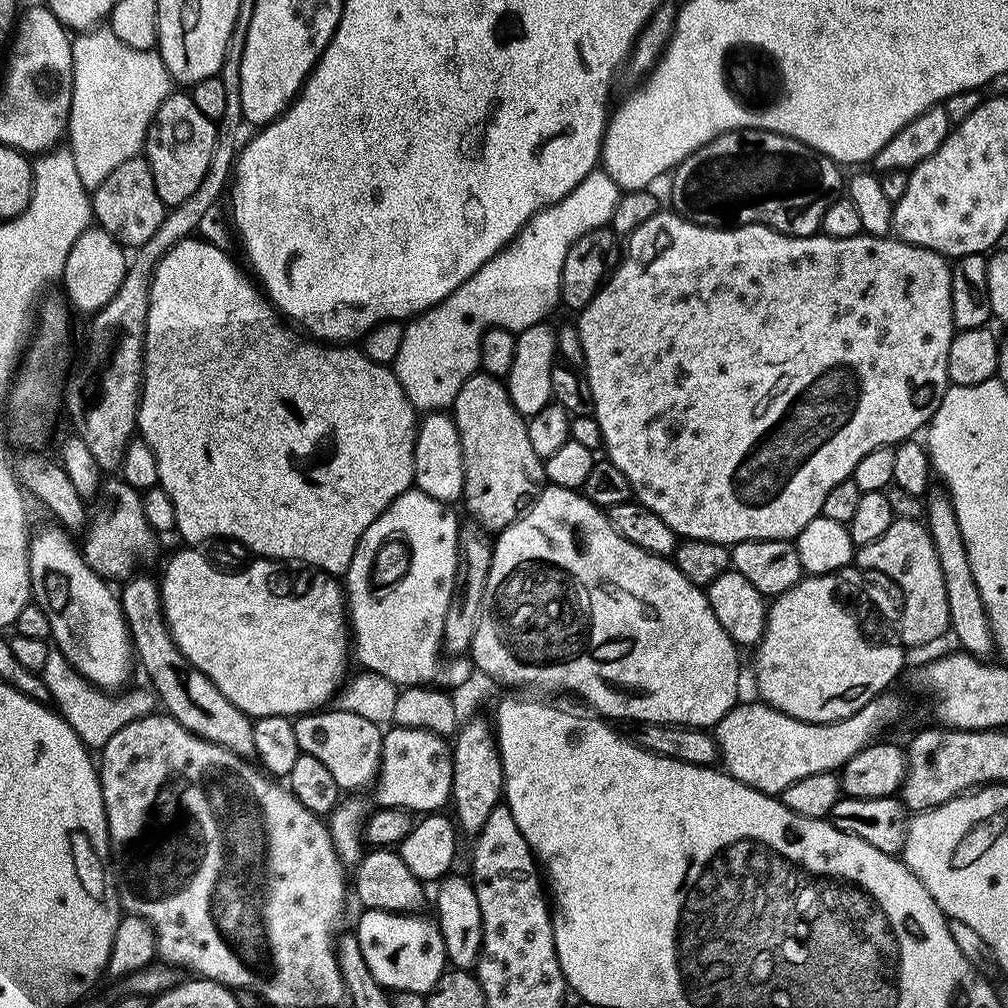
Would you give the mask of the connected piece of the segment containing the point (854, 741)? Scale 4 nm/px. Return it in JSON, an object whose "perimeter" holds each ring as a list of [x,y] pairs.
{"perimeter":[[[892,690],[881,692],[866,702],[862,710],[850,714],[850,718],[829,724],[811,724],[790,718],[763,702],[737,703],[716,723],[714,729],[723,771],[738,782],[774,797],[779,797],[786,786],[794,786],[798,778],[807,778],[809,774],[836,772],[846,762],[850,762],[854,754],[873,743],[883,728],[890,727],[899,718],[900,704],[894,693]]]}

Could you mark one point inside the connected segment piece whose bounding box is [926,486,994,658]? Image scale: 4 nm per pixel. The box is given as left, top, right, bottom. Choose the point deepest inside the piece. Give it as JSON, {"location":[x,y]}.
{"location":[969,622]}

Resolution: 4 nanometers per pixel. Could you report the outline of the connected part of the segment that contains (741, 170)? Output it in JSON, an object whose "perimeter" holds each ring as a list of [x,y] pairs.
{"perimeter":[[[737,128],[722,133],[706,146],[702,146],[694,154],[690,154],[671,173],[672,179],[672,204],[671,207],[679,216],[692,220],[696,224],[705,224],[708,228],[722,228],[725,226],[739,226],[742,224],[765,224],[768,228],[773,228],[775,232],[781,232],[787,236],[815,236],[821,231],[820,223],[828,207],[834,203],[845,191],[846,176],[841,165],[837,161],[831,160],[829,156],[823,156],[820,152],[815,152],[812,148],[807,148],[802,142],[798,142],[789,136],[783,136],[777,132],[768,132],[764,128]]]}

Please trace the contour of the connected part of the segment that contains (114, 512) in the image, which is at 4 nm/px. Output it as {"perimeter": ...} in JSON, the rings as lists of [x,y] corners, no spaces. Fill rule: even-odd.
{"perimeter":[[[108,478],[99,485],[98,496],[100,512],[109,516],[108,524],[111,528],[99,530],[94,542],[83,544],[82,551],[88,565],[99,576],[108,580],[120,578],[125,582],[137,571],[136,562],[141,559],[146,566],[152,565],[160,554],[159,535],[146,522],[144,502],[141,493],[131,488],[122,478]]]}

